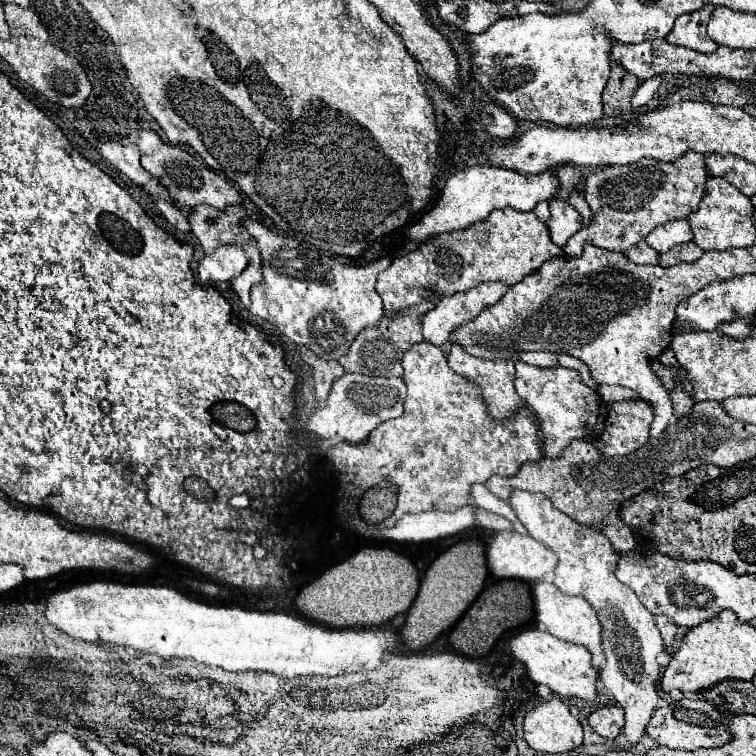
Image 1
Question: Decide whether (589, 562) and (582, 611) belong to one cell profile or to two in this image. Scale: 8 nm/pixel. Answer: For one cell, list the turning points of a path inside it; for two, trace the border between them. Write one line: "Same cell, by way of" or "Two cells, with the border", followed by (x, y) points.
Two cells, with the border (557, 587), (567, 595), (583, 597), (597, 611), (601, 627), (603, 628), (605, 661)

